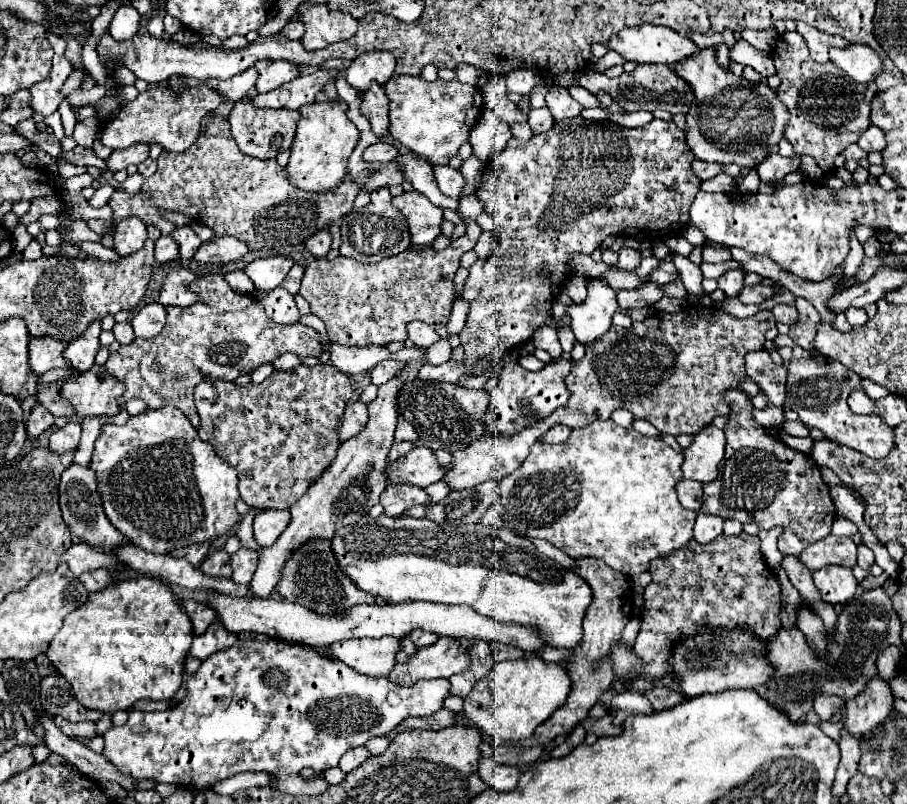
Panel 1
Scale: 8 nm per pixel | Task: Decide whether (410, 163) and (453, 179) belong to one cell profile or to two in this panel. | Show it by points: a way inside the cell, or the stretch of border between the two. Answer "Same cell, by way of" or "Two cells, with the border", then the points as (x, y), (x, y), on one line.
Two cells, with the border (433, 167), (438, 188), (440, 188), (442, 194), (445, 194), (450, 198), (455, 198), (457, 201), (459, 201)

